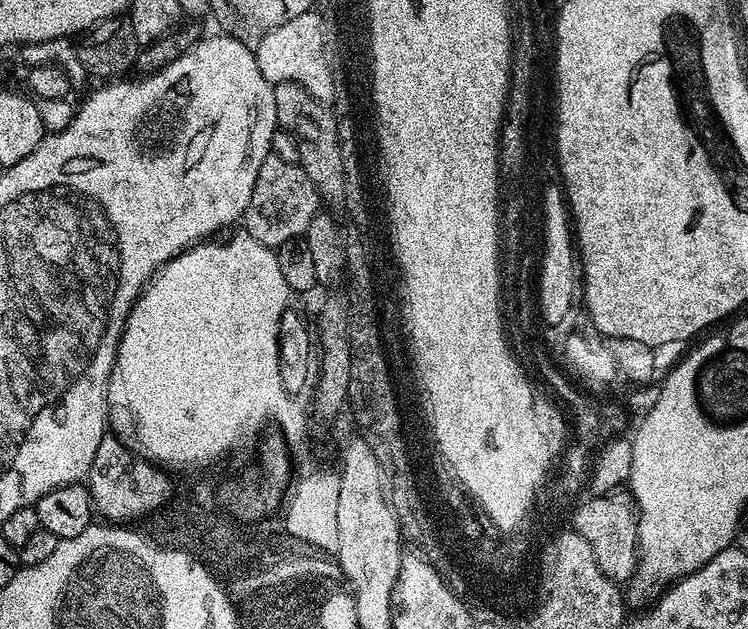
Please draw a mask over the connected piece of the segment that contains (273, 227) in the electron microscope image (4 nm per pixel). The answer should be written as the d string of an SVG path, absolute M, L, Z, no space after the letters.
M270 154L258 169L250 202L242 217L242 228L266 248L275 250L286 242L301 239L307 233L312 219L321 211L320 206L320 192L301 165L282 162L282 158Z

